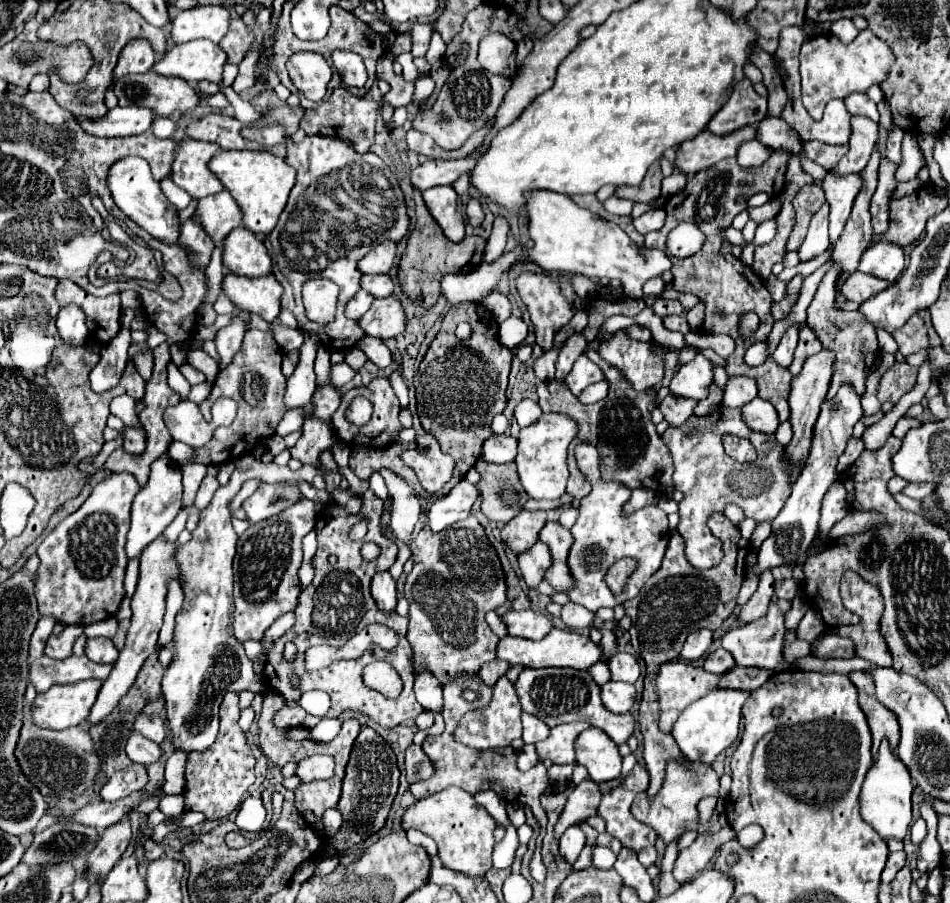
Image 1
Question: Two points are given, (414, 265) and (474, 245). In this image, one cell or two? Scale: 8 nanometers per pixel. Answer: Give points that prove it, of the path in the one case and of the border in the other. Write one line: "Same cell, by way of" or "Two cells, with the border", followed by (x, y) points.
Same cell, by way of (443, 253)

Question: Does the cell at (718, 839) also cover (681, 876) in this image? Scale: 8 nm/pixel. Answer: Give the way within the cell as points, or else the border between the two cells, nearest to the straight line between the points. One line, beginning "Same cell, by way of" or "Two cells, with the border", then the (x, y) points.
Same cell, by way of (693, 854)

